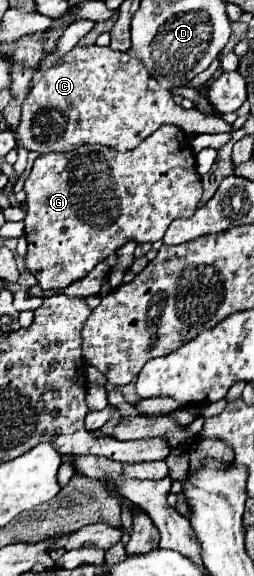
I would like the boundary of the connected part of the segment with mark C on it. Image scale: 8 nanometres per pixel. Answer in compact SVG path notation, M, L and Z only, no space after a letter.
M74 47L68 51L50 71L46 71L44 79L40 79L22 109L22 121L18 125L16 141L24 145L30 151L36 153L50 153L50 151L60 151L68 153L80 145L86 143L98 143L106 145L118 151L130 151L138 147L148 135L152 135L160 125L172 123L180 127L186 133L230 133L232 125L228 125L222 117L216 115L204 115L198 109L184 111L180 105L174 103L172 93L162 89L158 81L152 77L150 69L144 67L138 59L130 57L128 53L114 51L110 47Z

